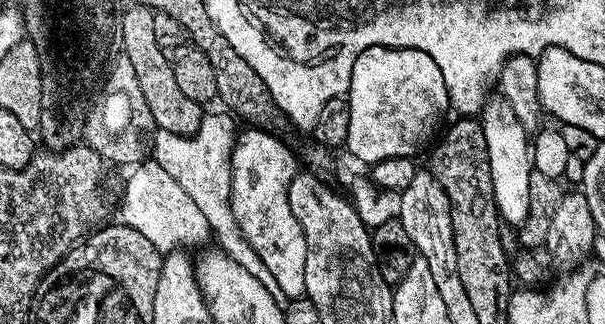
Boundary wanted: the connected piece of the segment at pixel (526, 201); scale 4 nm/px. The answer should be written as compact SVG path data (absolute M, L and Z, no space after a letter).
M502 97L487 100L480 114L480 124L488 148L489 171L492 174L493 197L496 199L499 218L507 225L520 227L531 209L531 175L534 169L549 177L561 178L561 173L572 164L572 156L561 128L543 128L533 138L534 166L530 157L530 135L518 121L512 107Z

